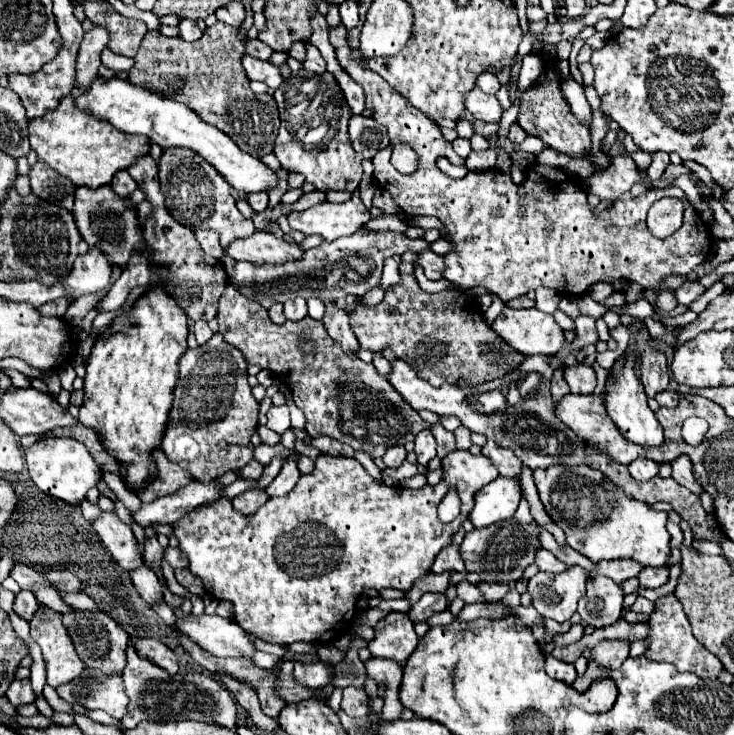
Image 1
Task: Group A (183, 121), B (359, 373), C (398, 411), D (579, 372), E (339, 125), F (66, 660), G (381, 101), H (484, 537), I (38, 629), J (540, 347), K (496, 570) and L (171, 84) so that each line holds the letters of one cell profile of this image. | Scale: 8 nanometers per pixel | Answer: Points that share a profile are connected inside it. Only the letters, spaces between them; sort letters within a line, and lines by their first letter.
A
B C
D
E
F I
G
H K
J
L

